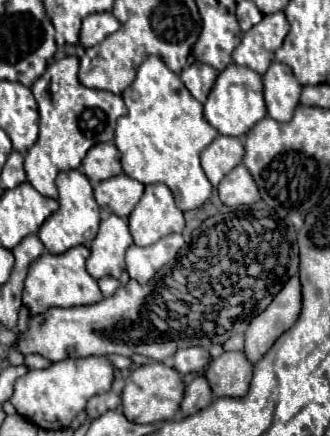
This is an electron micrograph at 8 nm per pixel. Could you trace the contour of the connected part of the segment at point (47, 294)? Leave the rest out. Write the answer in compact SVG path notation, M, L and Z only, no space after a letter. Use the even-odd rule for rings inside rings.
M77 245L67 253L61 255L43 253L39 261L33 261L23 291L23 303L29 307L29 313L37 315L49 307L75 307L75 305L91 305L101 301L103 293L99 291L97 281L85 271L87 259L89 259L89 249L85 245Z

